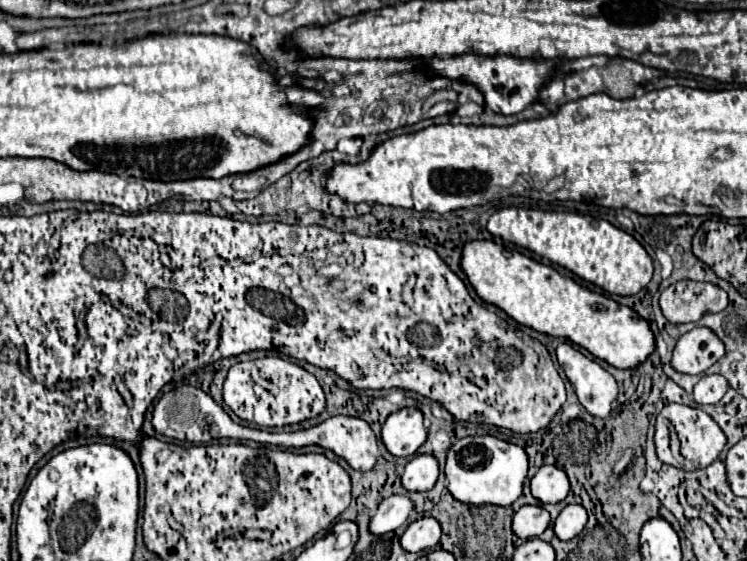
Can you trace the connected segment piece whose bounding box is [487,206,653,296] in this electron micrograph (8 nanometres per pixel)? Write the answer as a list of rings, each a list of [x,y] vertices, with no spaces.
[[[501,208],[487,224],[493,236],[501,236],[521,248],[527,248],[553,264],[559,264],[583,280],[603,288],[609,294],[631,296],[643,290],[653,276],[653,260],[645,248],[625,230],[607,220],[575,212],[541,212],[527,208]]]

